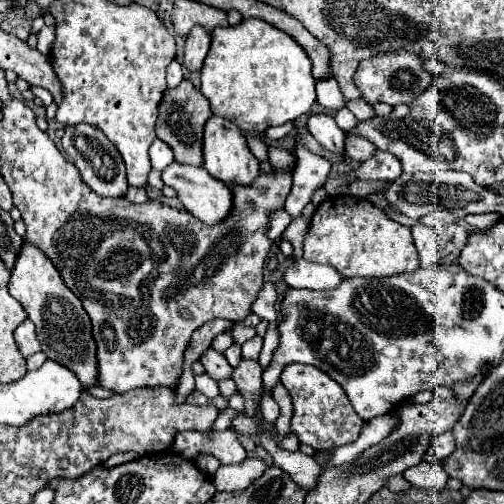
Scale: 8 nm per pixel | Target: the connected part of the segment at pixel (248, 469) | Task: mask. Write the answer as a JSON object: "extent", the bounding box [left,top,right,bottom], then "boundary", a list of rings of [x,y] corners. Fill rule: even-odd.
{"extent":[211,459,267,491],"boundary":[[[245,459],[241,465],[229,465],[229,467],[221,465],[211,475],[211,481],[215,483],[217,491],[239,491],[249,487],[255,479],[259,479],[265,469],[267,469],[265,461]]]}

